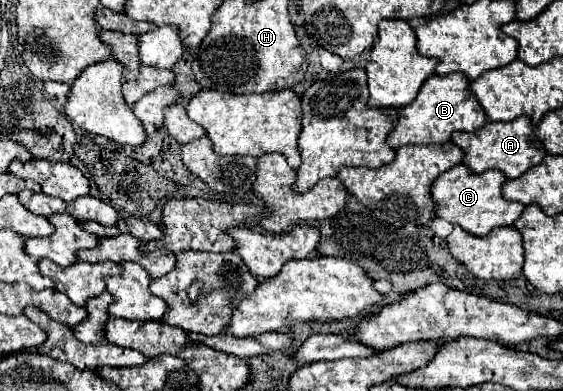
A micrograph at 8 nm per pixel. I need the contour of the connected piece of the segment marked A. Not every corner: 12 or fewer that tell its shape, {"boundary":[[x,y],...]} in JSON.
{"boundary":[[528,116],[454,132],[472,172],[522,176],[546,156]]}

